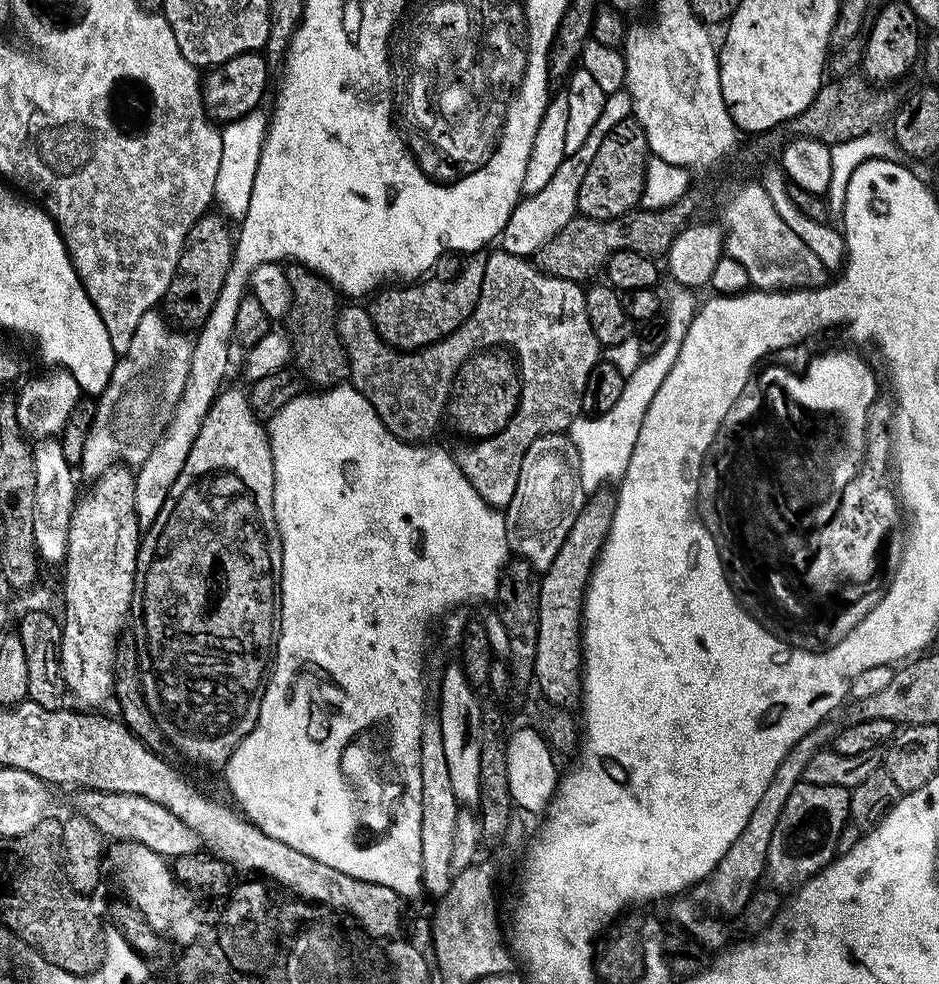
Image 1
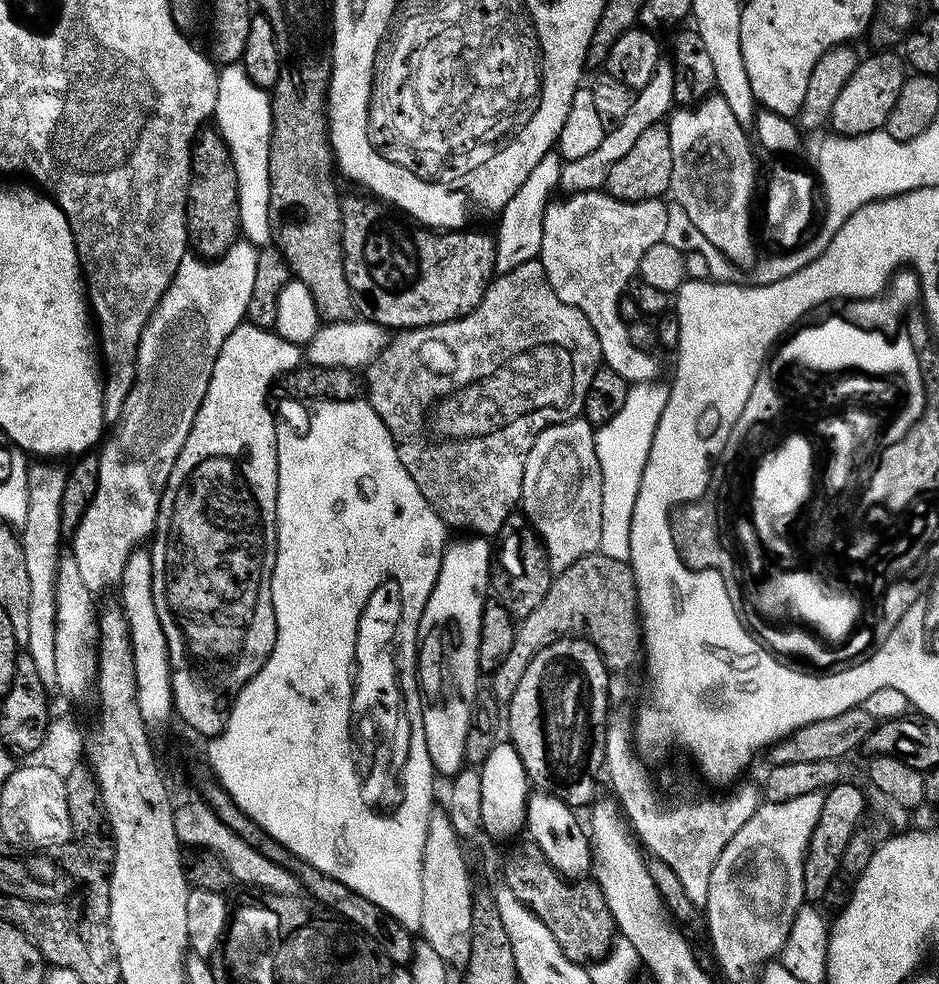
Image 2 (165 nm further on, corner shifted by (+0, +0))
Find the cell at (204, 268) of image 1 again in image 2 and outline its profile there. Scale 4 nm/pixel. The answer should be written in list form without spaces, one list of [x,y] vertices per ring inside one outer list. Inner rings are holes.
[[[205,126],[192,141],[192,173],[188,179],[186,230],[189,245],[205,258],[221,256],[241,235],[239,178],[227,142],[215,127]]]

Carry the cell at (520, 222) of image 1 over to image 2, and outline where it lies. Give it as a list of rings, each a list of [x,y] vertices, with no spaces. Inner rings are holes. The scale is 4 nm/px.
[[[668,58],[661,59],[660,65],[654,70],[650,82],[642,86],[632,97],[630,110],[626,110],[626,118],[615,121],[605,131],[602,142],[598,142],[597,148],[590,150],[586,158],[574,158],[567,161],[560,170],[559,187],[565,188],[565,193],[574,192],[594,192],[603,189],[608,182],[608,171],[622,154],[627,154],[630,146],[634,146],[634,141],[646,130],[646,126],[659,124],[673,111],[674,108],[674,82],[678,75],[673,61]]]

